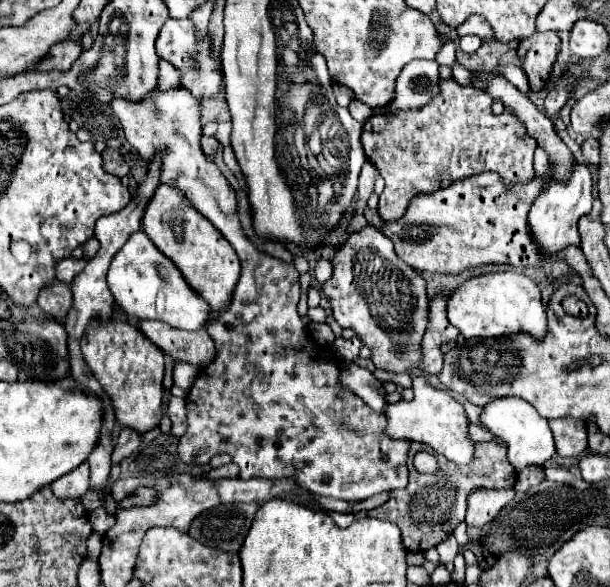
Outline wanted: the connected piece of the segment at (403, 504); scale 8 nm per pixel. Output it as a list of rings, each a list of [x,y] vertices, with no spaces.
[[[494,441],[476,445],[474,459],[468,465],[454,465],[452,461],[446,461],[446,457],[436,455],[440,459],[440,471],[432,473],[432,475],[424,475],[424,473],[418,473],[414,469],[412,459],[414,459],[414,455],[418,451],[434,453],[434,449],[430,449],[428,445],[410,443],[410,451],[408,451],[410,483],[408,483],[406,489],[396,489],[394,491],[394,503],[388,501],[386,505],[382,505],[378,509],[380,517],[390,519],[390,521],[394,519],[394,523],[400,525],[402,537],[410,539],[410,551],[412,553],[436,547],[446,537],[450,537],[450,533],[456,529],[456,525],[464,521],[464,515],[466,515],[466,497],[474,489],[480,489],[480,487],[488,487],[488,489],[514,487],[514,483],[516,483],[516,471],[508,463],[506,447],[504,445],[494,445]]]

